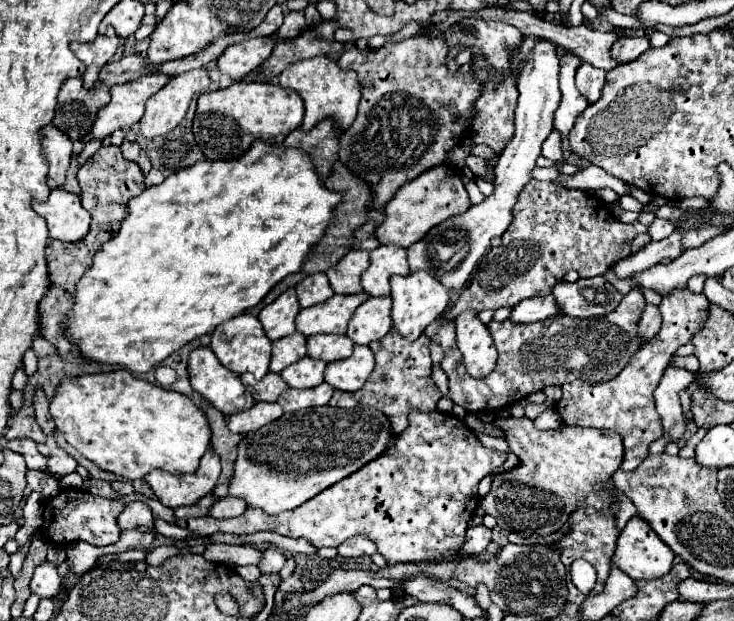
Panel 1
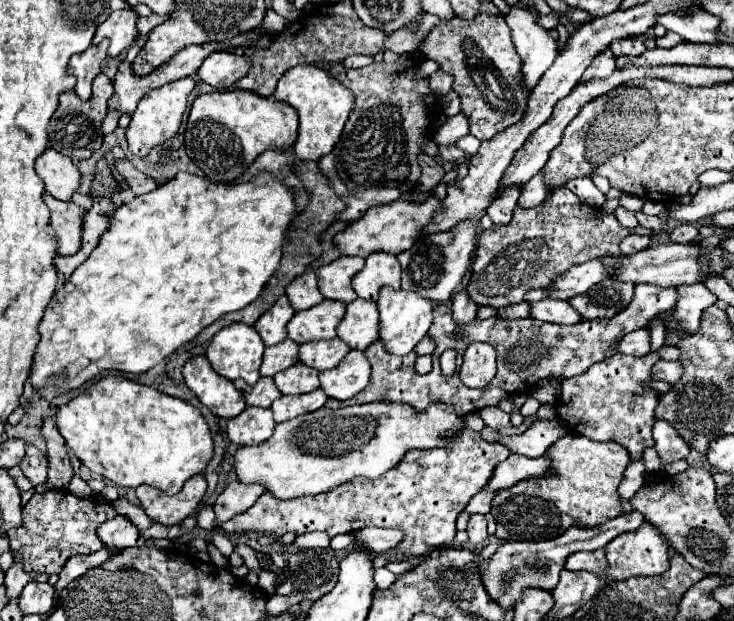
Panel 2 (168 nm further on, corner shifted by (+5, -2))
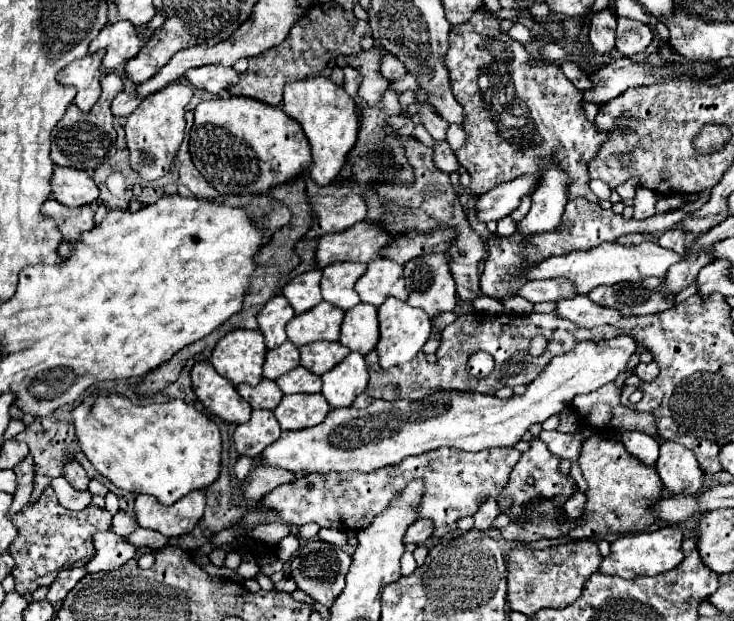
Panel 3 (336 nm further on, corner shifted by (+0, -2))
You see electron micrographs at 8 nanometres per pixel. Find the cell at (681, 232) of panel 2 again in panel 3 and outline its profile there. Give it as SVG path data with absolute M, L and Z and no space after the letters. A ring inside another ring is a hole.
M671 229L667 233L661 235L659 239L659 245L663 245L665 249L675 249L675 251L685 251L687 249L687 243L685 243L685 231L683 229Z

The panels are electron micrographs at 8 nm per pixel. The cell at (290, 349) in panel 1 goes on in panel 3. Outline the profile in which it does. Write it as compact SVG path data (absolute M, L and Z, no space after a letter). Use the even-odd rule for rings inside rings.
M285 341L283 345L267 351L267 359L265 359L265 367L263 367L263 377L277 379L283 373L295 369L297 365L299 365L299 349L291 341Z

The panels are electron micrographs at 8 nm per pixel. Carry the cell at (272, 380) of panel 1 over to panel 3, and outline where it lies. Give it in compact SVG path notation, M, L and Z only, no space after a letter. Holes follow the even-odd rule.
M263 379L259 385L247 385L247 383L241 383L237 385L237 391L243 399L247 399L247 403L253 407L253 409L275 409L283 397L281 389L277 387L275 381L271 379Z

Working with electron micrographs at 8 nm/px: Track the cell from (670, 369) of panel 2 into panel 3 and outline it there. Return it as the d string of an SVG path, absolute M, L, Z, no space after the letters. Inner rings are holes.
M655 361L651 363L639 363L635 373L643 379L643 381L653 381L657 375L659 375L659 365Z

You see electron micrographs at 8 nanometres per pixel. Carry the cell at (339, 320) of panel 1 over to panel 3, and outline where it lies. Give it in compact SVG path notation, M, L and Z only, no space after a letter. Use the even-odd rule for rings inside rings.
M321 301L311 311L295 315L287 323L287 337L297 347L313 341L337 341L343 315L345 315L343 309L327 301Z

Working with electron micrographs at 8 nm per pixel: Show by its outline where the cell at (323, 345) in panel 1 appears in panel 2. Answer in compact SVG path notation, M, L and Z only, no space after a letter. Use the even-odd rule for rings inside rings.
M330 339L330 341L314 341L314 343L304 343L300 345L300 363L316 369L316 371L326 371L336 367L344 355L350 351L350 347L342 339Z

